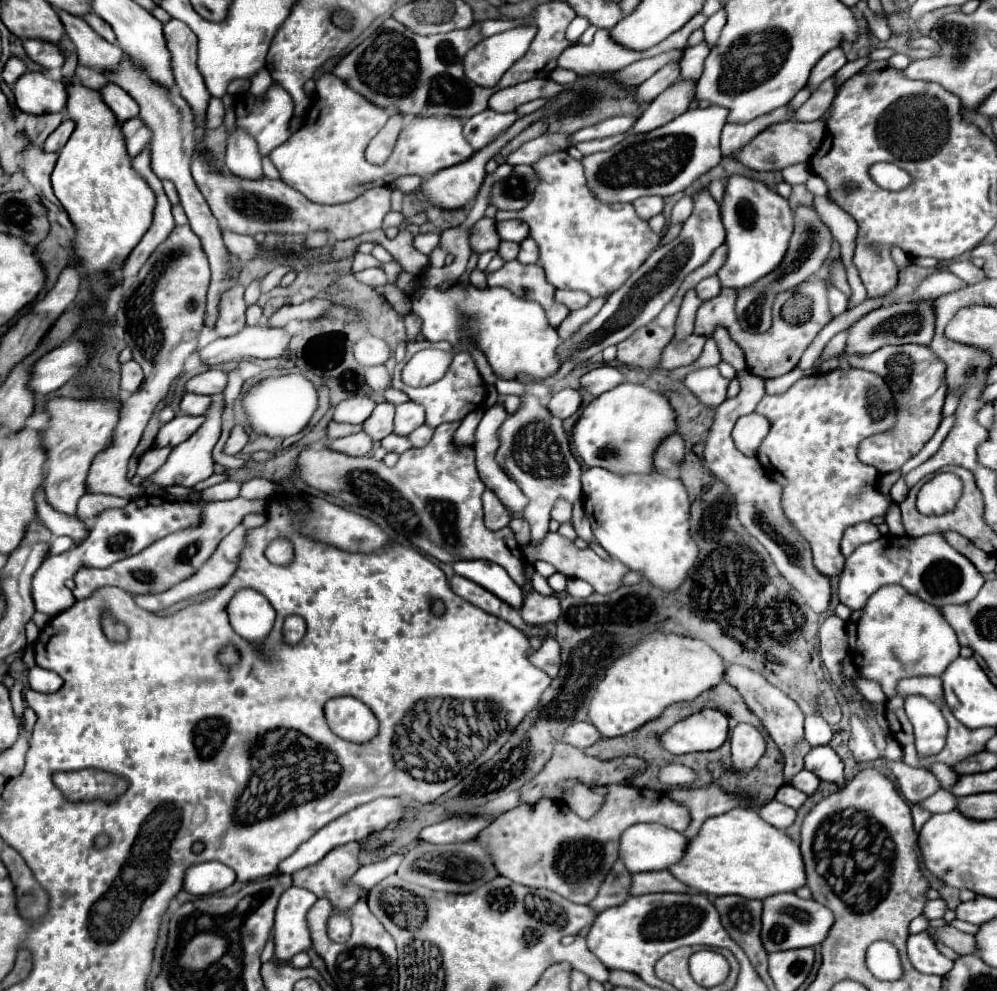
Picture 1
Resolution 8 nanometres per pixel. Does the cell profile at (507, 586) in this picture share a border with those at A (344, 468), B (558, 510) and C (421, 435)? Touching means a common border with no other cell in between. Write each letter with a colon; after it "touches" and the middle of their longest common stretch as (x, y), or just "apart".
A: touches (494, 563)
B: apart
C: apart

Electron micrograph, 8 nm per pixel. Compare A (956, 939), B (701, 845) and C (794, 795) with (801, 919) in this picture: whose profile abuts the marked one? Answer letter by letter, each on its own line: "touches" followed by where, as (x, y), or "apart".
A: apart
B: touches (778, 893)
C: apart

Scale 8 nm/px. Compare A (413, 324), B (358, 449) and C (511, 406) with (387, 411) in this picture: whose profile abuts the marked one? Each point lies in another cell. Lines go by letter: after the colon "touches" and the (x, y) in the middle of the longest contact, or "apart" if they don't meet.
A: apart
B: touches (370, 436)
C: apart

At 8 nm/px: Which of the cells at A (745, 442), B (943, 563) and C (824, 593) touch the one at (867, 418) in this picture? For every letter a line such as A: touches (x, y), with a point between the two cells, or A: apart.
A: touches (768, 430)
B: touches (843, 566)
C: touches (789, 521)

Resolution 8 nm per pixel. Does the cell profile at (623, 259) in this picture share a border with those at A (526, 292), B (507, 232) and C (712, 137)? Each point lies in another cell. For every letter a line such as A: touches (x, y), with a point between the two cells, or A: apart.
A: touches (545, 276)
B: touches (517, 219)
C: touches (595, 193)

